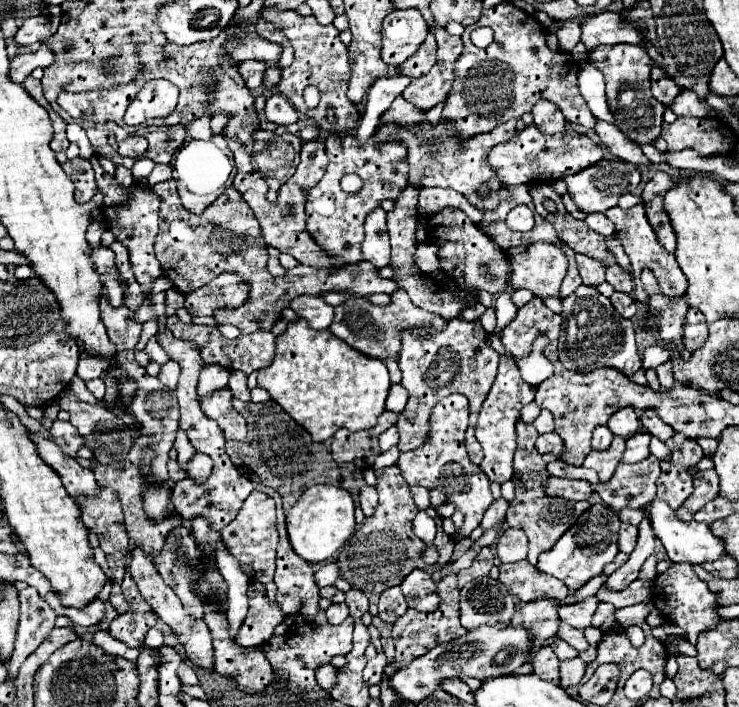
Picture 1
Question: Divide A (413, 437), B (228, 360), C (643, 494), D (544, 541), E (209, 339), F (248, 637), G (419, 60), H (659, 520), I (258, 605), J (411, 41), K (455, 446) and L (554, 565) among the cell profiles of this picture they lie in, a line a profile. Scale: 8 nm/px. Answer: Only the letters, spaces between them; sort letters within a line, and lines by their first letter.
A
B E
C
D
F I
G
H
J
K
L

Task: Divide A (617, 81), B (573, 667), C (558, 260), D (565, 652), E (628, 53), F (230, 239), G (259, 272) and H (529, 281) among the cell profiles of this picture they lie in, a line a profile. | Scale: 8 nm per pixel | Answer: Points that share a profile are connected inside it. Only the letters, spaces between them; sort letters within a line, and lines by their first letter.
A E
B
C H
D
F G

